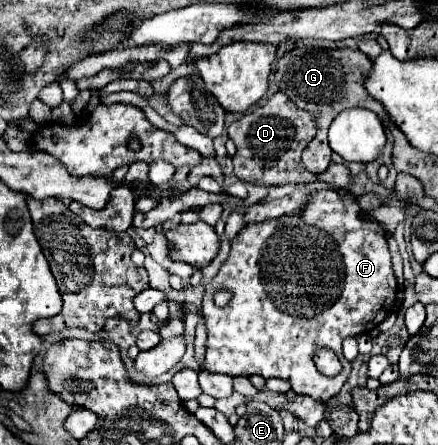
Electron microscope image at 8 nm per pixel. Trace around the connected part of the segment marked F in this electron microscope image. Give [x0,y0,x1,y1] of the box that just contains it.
[202,189,396,401]

